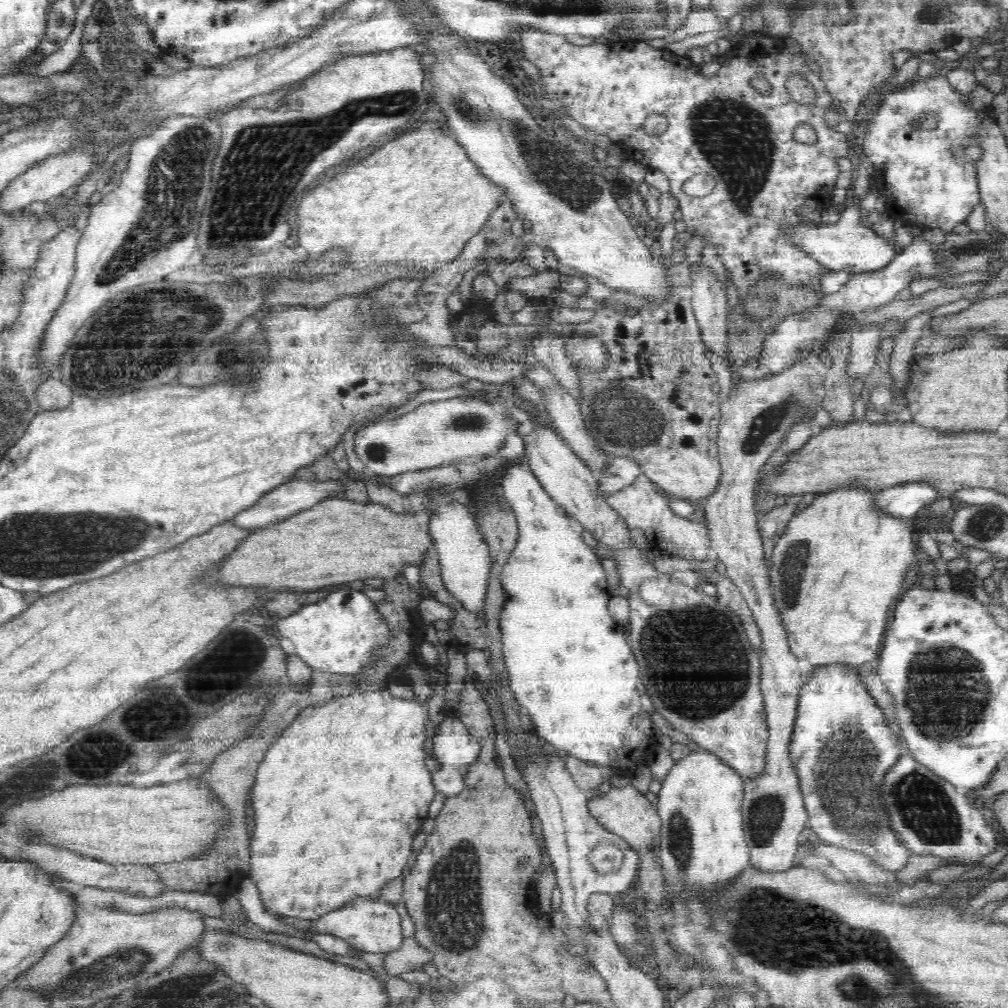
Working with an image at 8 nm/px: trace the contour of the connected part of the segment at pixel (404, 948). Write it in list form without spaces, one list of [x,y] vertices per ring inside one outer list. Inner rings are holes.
[[[414,937],[404,938],[400,948],[387,952],[383,966],[385,970],[398,975],[402,972],[418,972],[426,964],[434,964],[434,953],[424,948]]]

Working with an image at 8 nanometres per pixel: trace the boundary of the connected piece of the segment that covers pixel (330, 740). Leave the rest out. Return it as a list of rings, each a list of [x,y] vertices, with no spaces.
[[[387,689],[360,692],[340,697],[331,697],[330,701],[322,705],[302,708],[298,718],[292,721],[282,731],[278,742],[274,742],[266,752],[266,758],[260,762],[254,786],[254,810],[256,810],[256,826],[251,844],[251,874],[250,877],[257,884],[263,904],[274,916],[290,916],[300,920],[316,920],[322,914],[340,908],[342,904],[356,897],[379,898],[379,889],[389,880],[399,879],[402,868],[409,862],[412,853],[410,844],[416,830],[429,818],[428,807],[434,795],[436,786],[432,780],[432,772],[426,767],[428,754],[424,750],[426,742],[426,728],[428,728],[428,702],[420,702],[418,694],[408,698],[392,696]]]

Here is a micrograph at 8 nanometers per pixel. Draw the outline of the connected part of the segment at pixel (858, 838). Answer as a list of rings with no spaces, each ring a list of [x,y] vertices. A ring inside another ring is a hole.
[[[844,666],[814,668],[814,671],[810,674],[810,680],[800,690],[797,714],[790,732],[787,762],[790,763],[790,768],[794,771],[794,775],[798,777],[800,793],[802,793],[802,808],[807,812],[806,827],[811,828],[816,833],[819,843],[846,849],[854,852],[856,855],[862,855],[862,858],[866,858],[867,862],[874,863],[874,867],[878,867],[878,870],[888,871],[890,874],[895,875],[908,864],[908,858],[912,856],[913,852],[906,846],[905,841],[901,839],[898,830],[894,830],[894,826],[892,826],[893,817],[889,815],[889,809],[886,809],[888,804],[885,804],[884,799],[884,784],[889,772],[901,762],[904,751],[897,744],[890,728],[887,727],[881,709],[876,706],[874,700],[867,694],[864,685],[859,684],[858,676],[861,672],[862,670],[854,671]]]

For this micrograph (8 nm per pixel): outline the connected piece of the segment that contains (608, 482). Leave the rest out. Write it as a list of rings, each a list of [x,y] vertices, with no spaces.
[[[622,454],[613,462],[613,474],[598,477],[602,490],[610,495],[632,485],[643,474],[641,462],[635,456]]]

